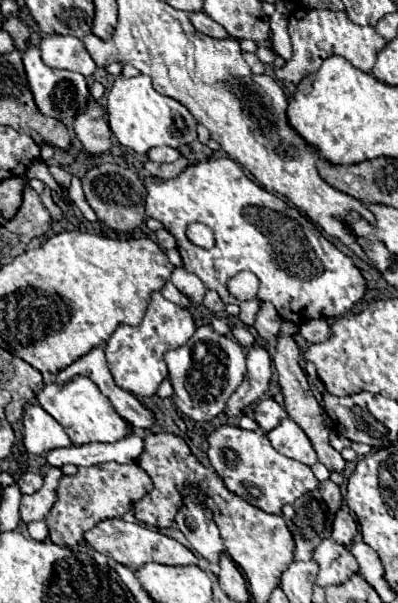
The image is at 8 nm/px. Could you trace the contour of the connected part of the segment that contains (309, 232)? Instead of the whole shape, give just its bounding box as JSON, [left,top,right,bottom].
[146,157,366,327]

